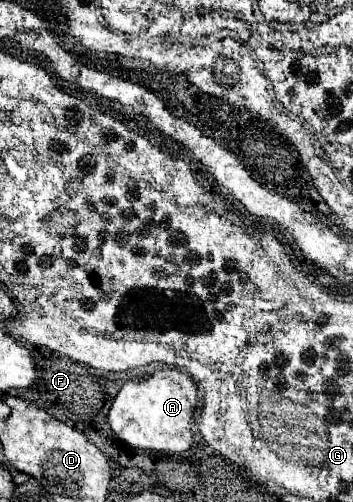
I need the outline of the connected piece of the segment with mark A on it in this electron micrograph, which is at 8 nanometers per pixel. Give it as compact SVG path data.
M159 370L149 380L125 386L113 400L109 410L109 424L113 432L135 448L155 450L161 454L180 454L193 442L193 408L197 406L197 386L179 370Z

